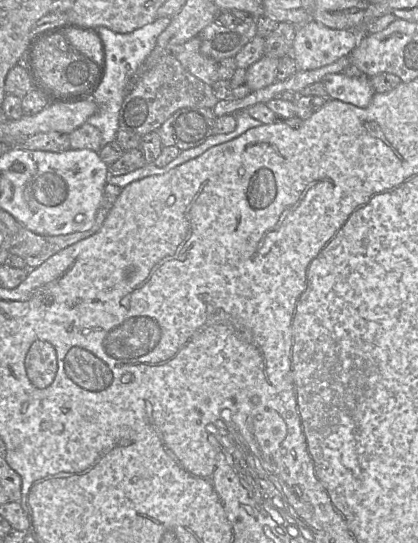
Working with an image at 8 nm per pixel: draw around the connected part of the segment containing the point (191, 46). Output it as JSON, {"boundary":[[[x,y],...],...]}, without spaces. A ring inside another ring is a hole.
{"boundary":[[[194,36],[183,44],[170,48],[169,54],[191,75],[211,86],[217,81],[218,62],[200,53],[200,39]]]}

